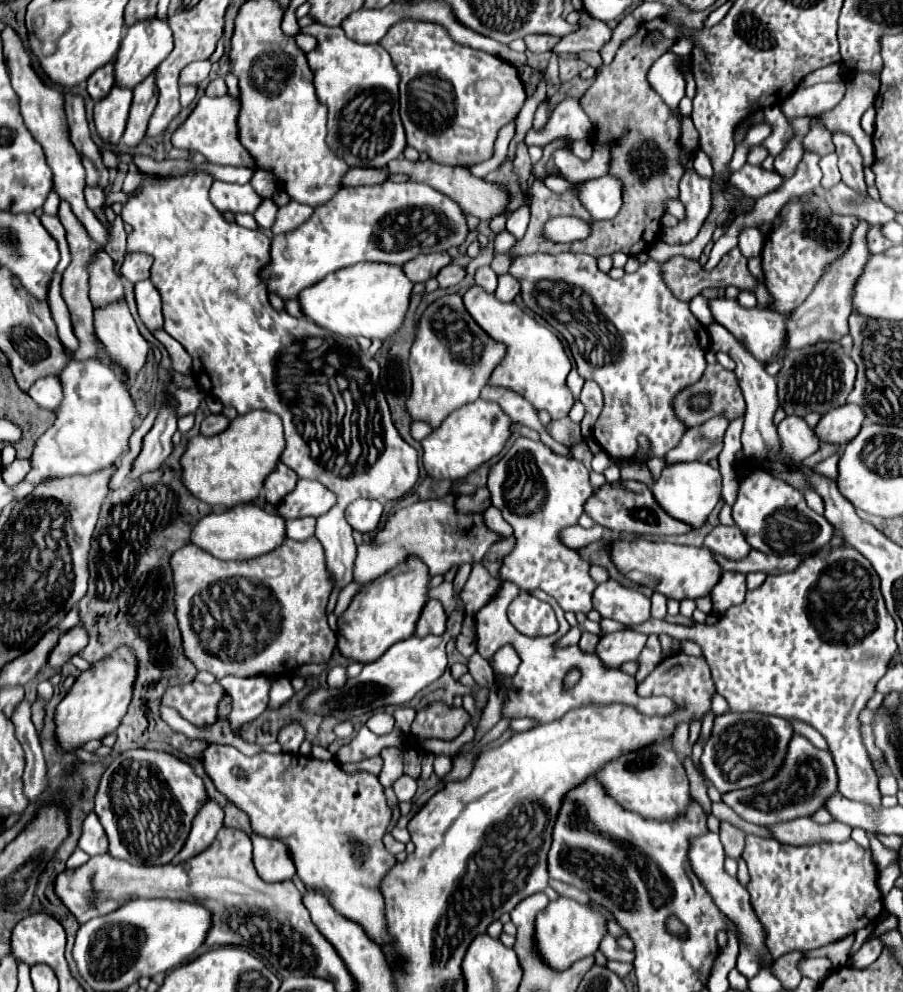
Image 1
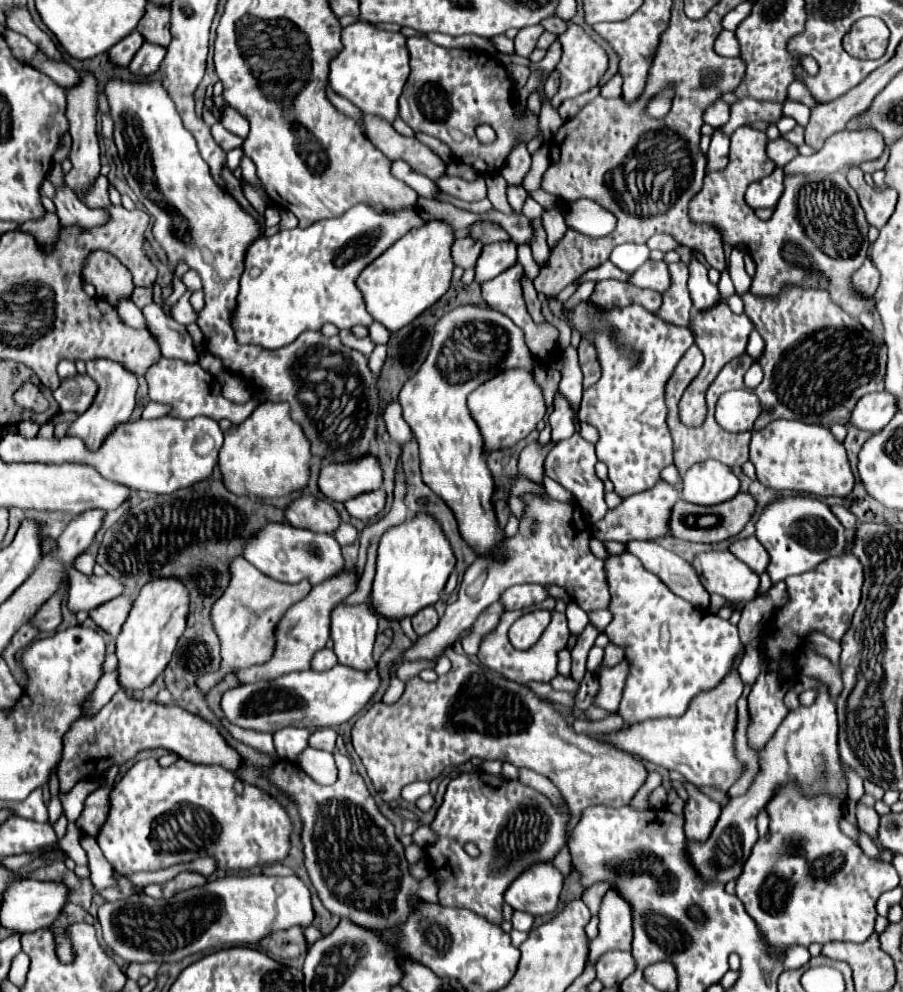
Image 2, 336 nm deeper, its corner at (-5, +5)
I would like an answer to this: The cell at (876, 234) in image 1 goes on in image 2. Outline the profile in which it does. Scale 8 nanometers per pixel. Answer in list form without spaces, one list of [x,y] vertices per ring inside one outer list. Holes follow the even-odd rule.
[[[868,258],[862,268],[852,276],[852,284],[858,292],[862,292],[864,296],[872,296],[880,284],[880,272],[876,270],[876,266],[872,266],[872,260]]]

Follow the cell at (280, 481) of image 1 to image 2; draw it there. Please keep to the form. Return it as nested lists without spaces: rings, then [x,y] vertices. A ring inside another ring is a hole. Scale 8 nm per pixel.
[[[304,494],[288,504],[286,522],[290,522],[296,528],[332,534],[340,524],[340,516],[330,502]]]

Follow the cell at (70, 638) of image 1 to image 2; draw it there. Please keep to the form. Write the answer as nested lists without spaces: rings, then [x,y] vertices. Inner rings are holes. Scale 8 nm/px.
[[[118,596],[110,602],[104,602],[102,606],[90,610],[90,618],[96,622],[98,628],[102,628],[106,634],[110,636],[118,636],[120,634],[120,628],[122,624],[126,622],[126,616],[130,612],[130,606],[132,606],[132,598],[128,596]]]

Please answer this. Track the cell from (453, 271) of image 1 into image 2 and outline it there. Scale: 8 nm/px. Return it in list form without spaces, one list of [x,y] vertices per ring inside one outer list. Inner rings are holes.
[[[496,242],[492,246],[484,246],[474,272],[476,282],[486,282],[516,262],[516,244],[514,242]]]

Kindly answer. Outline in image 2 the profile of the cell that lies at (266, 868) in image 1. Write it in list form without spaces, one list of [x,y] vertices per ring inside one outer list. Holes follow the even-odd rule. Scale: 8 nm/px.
[[[222,876],[208,880],[200,888],[190,888],[176,892],[172,898],[150,898],[146,894],[132,894],[116,902],[104,902],[98,908],[98,922],[102,926],[102,938],[106,946],[124,962],[158,962],[172,964],[180,962],[186,956],[198,954],[202,950],[220,946],[220,944],[256,944],[270,932],[284,930],[290,926],[310,926],[314,910],[310,904],[310,892],[298,876]]]

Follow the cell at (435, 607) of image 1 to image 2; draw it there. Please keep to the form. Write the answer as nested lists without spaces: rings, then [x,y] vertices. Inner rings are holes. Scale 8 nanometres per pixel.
[[[428,606],[428,608],[424,608],[424,610],[420,610],[418,614],[412,616],[414,632],[416,632],[418,636],[424,636],[424,634],[428,634],[428,632],[432,632],[432,630],[436,628],[438,620],[440,620],[440,616],[438,616],[436,608],[434,608],[434,606]]]

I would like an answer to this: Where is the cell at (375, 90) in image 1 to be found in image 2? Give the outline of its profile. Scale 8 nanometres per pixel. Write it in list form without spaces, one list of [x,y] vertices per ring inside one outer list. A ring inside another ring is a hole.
[[[358,20],[342,28],[340,40],[344,48],[330,62],[330,88],[358,106],[360,112],[394,122],[398,116],[398,98],[410,74],[406,38],[400,32],[378,30]]]

